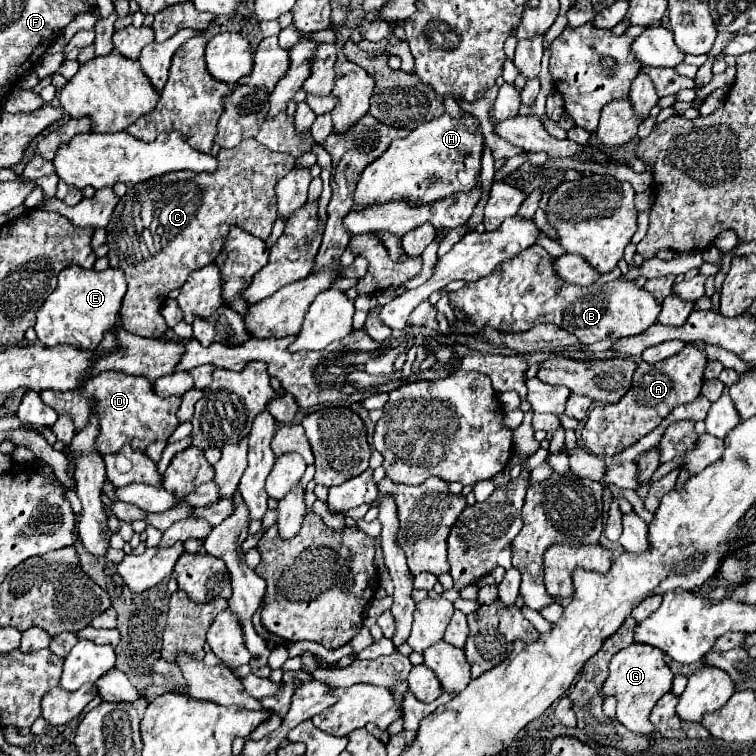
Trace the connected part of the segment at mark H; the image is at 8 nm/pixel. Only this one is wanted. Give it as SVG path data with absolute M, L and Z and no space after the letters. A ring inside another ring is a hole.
M443 113L439 119L413 129L405 139L395 139L379 159L367 165L355 189L355 201L365 207L373 201L403 201L403 197L431 203L457 191L467 193L479 181L483 147L479 123L473 115L465 113L461 117L451 117Z

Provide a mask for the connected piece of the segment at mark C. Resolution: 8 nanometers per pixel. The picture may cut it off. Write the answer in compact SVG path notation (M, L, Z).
M245 139L235 149L221 149L217 155L217 169L211 173L195 171L171 171L167 175L131 185L127 193L117 203L111 223L107 225L107 245L111 267L125 271L129 289L121 305L123 327L129 333L141 337L163 335L167 331L165 319L161 317L161 305L167 299L167 293L183 287L187 275L215 261L226 240L228 232L219 231L219 223L235 223L247 233L267 239L271 235L273 223L277 219L277 201L275 201L275 183L285 177L295 167L295 159L287 153L273 153L259 145L255 139Z

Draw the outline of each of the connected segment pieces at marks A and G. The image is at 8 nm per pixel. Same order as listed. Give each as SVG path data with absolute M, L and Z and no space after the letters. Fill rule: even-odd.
M685 345L677 355L663 359L655 365L641 361L639 367L635 369L633 385L627 391L627 395L615 405L599 405L589 413L587 423L581 429L581 445L597 457L615 455L631 447L641 437L645 437L655 427L659 427L659 423L677 405L691 403L701 393L705 365L707 365L707 357L695 345Z
M635 643L635 645L629 645L627 649L619 651L619 655L615 655L611 659L609 677L603 685L603 693L605 693L605 697L609 697L609 695L617 697L617 719L629 731L651 735L655 731L655 727L649 721L649 713L655 707L655 703L665 693L671 691L671 681L673 681L673 673L665 665L663 653L655 647Z

